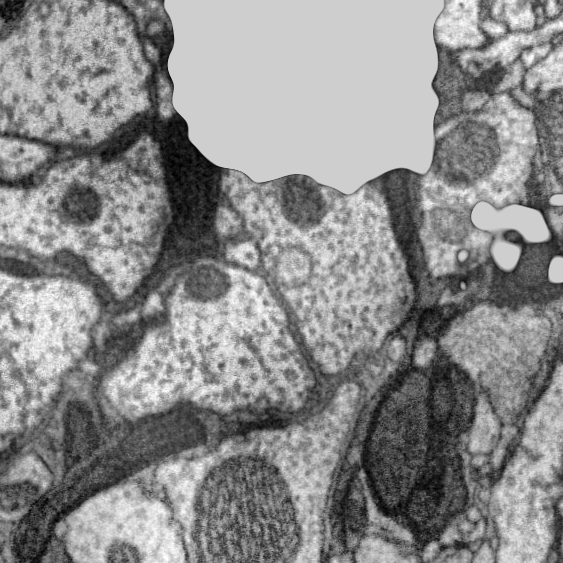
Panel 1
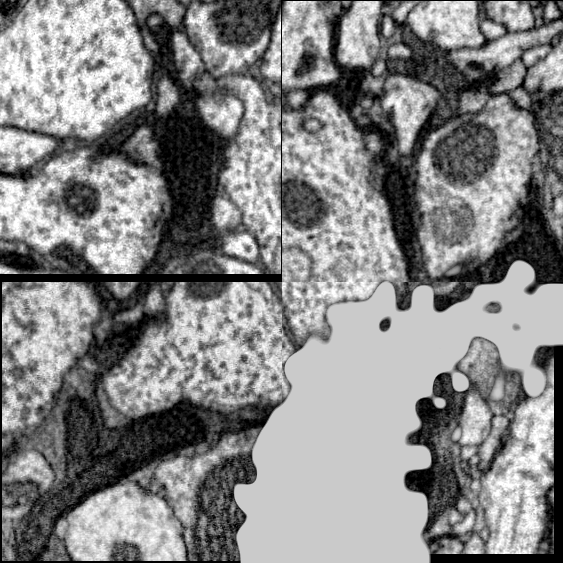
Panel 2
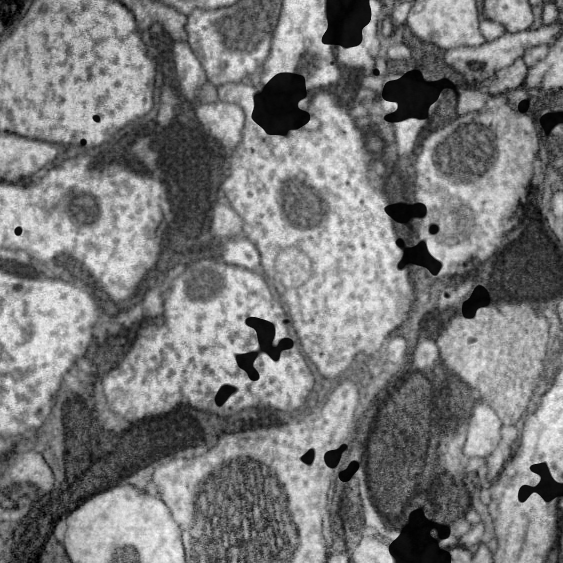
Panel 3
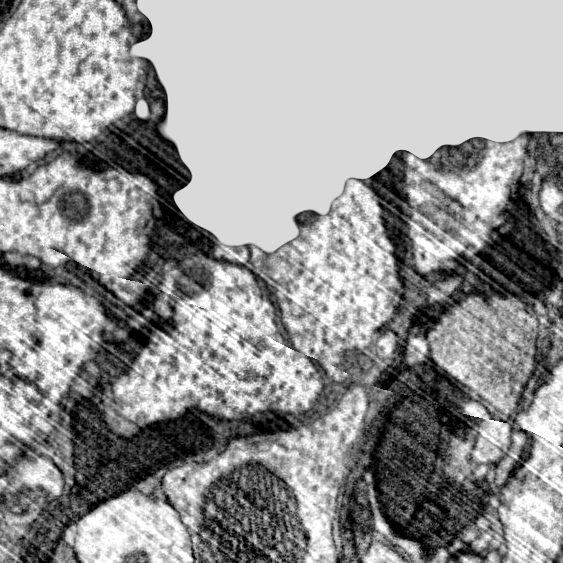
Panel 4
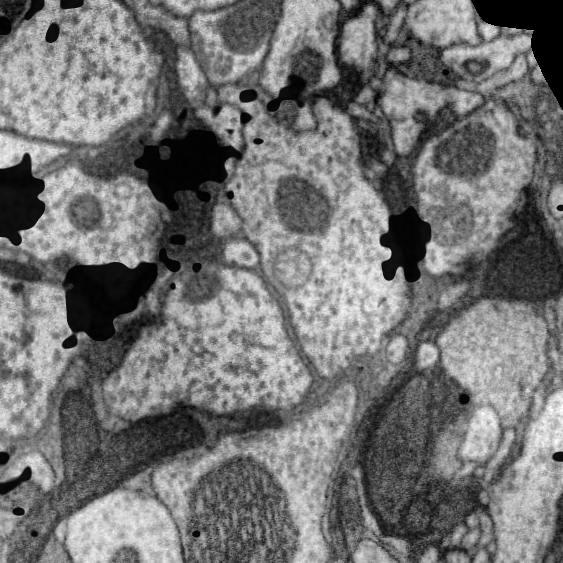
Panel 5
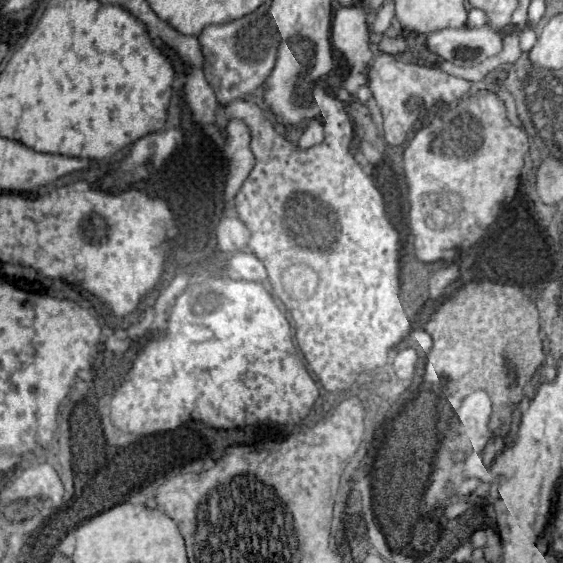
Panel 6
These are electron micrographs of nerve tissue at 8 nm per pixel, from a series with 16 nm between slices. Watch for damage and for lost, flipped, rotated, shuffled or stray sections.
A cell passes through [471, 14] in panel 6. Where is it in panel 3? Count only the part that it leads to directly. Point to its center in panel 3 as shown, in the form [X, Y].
[488, 28]

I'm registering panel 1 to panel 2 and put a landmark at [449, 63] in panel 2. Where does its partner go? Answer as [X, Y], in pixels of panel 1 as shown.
[449, 62]

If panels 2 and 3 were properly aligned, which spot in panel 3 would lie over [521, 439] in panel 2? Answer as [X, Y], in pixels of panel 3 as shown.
[530, 449]

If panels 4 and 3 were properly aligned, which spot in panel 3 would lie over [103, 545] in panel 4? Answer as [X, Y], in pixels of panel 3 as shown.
[93, 540]

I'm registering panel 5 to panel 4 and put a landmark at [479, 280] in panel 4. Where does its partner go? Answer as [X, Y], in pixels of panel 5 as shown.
[489, 285]

